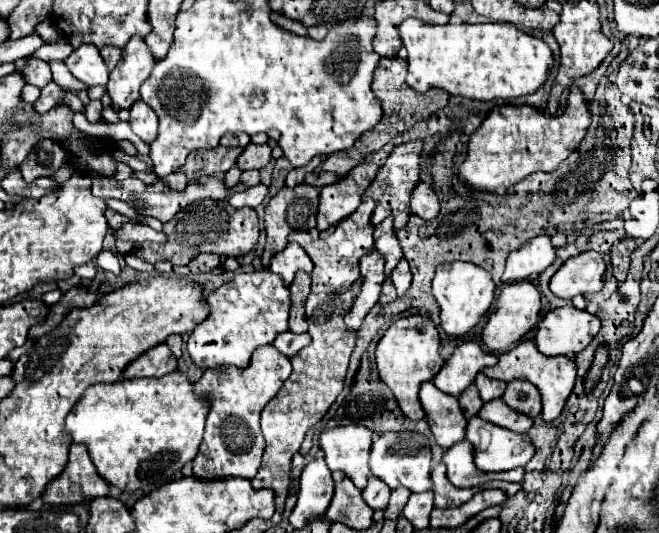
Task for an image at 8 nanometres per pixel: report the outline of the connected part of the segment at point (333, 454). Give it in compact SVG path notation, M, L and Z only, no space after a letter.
M361 424L335 426L321 434L319 446L325 452L325 462L331 470L345 472L355 486L365 488L369 478L371 430Z

